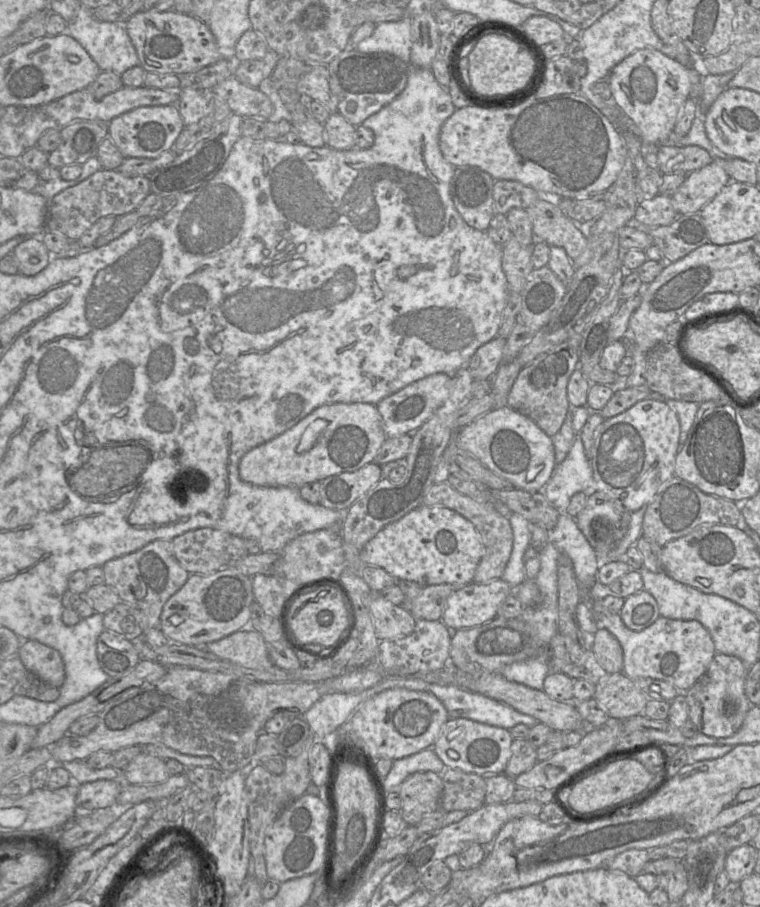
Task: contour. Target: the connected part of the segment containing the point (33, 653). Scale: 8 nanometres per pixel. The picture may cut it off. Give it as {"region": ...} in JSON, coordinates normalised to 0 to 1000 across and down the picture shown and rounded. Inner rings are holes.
{"region":[[[29,706],[24,723],[33,736],[58,753],[74,759],[86,751],[86,734],[79,720],[47,706]]]}

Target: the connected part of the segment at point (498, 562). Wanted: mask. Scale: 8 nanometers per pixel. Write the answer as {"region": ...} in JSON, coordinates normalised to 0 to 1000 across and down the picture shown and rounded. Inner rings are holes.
{"region":[[[584,531],[571,534],[564,539],[557,550],[555,557],[562,559],[587,559],[605,567],[624,579],[637,601],[637,612],[632,617],[624,635],[625,642],[639,643],[661,636],[674,610],[676,592],[670,572],[657,567],[646,553],[628,553],[618,548],[605,545],[588,531]]]}

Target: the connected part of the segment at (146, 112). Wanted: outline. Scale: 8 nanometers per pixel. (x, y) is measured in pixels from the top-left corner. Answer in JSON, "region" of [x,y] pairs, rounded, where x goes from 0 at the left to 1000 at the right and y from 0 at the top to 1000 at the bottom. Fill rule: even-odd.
{"region":[[[230,115],[208,117],[184,117],[150,129],[142,135],[142,152],[164,174],[208,173],[226,163],[232,152],[243,138]]]}

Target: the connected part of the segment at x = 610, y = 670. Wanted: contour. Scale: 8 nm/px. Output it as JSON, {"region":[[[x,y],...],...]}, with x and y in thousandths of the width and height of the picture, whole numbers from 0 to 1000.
{"region":[[[788,693],[782,699],[779,718],[784,729],[801,744],[818,742],[818,712],[799,693]]]}

